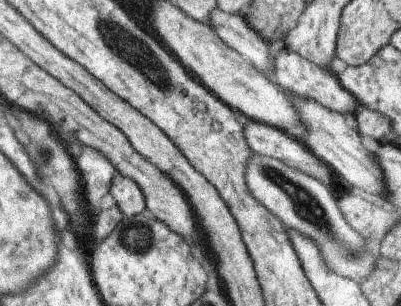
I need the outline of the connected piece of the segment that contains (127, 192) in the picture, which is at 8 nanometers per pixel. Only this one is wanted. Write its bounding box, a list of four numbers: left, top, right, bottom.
[111,170,147,217]

